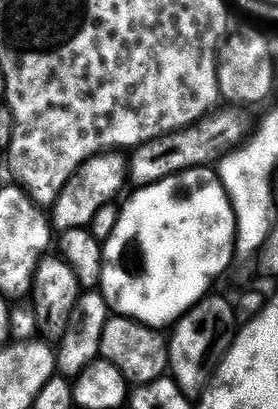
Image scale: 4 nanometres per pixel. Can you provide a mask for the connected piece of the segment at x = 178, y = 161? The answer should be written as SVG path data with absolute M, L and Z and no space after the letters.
M234 106L224 108L224 110L213 109L190 127L160 136L135 149L128 162L128 176L131 183L135 187L156 184L187 169L211 165L226 153L238 148L247 137L248 120L242 113L245 111Z

